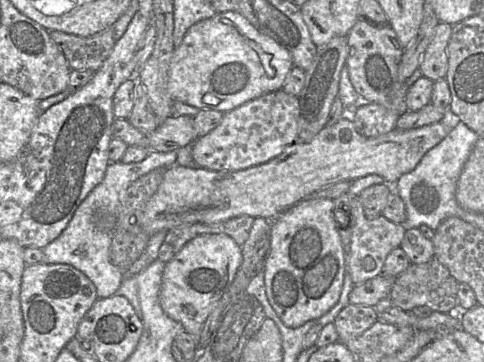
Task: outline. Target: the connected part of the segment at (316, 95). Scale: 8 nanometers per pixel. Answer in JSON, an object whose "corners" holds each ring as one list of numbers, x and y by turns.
{"corners":[[336,36,317,47,316,55,307,70,301,92,298,95,299,118,295,143,310,142,326,126,331,106,338,96,340,75,346,64,348,45,346,37]]}

